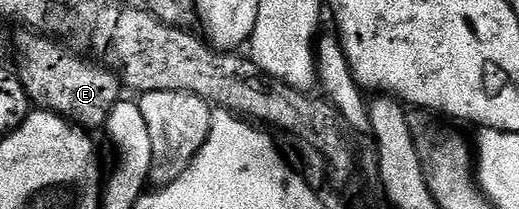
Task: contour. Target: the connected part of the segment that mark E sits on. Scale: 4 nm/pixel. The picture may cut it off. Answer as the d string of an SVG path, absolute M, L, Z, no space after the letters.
M22 31L18 37L18 65L16 72L22 78L22 86L35 106L45 106L49 112L65 117L67 121L86 131L94 131L97 127L105 126L112 107L120 100L120 77L117 72L111 71L77 52L71 51L65 44L57 45L57 40L46 35L35 35L30 31Z

